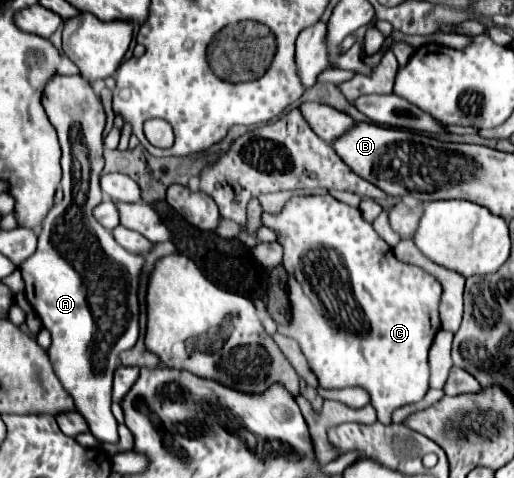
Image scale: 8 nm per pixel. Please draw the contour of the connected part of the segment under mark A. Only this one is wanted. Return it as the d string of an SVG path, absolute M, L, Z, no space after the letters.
M56 76L48 82L44 92L44 110L58 132L58 140L62 146L62 190L64 200L54 204L48 212L42 230L38 234L36 252L20 264L22 278L26 282L26 298L32 304L34 312L40 316L44 328L52 334L52 346L48 348L48 356L52 368L74 398L76 410L88 422L90 432L102 442L118 442L118 424L112 416L112 376L120 366L118 354L132 348L138 340L138 276L142 268L142 258L138 254L126 252L92 216L92 208L100 204L100 174L104 168L102 156L102 132L106 126L106 114L100 98L92 90L90 82L82 76Z

